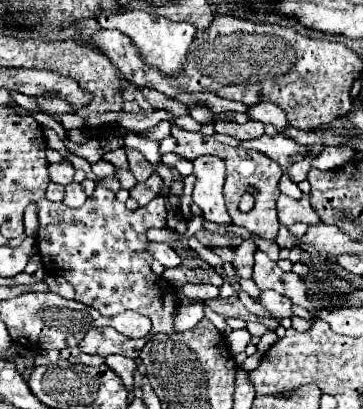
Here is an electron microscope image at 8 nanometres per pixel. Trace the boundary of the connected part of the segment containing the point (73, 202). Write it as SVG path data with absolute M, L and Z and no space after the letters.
M71 183L71 185L65 187L65 199L63 199L63 203L67 207L81 207L85 203L85 199L87 199L87 195L83 193L83 189L81 189L79 183Z

